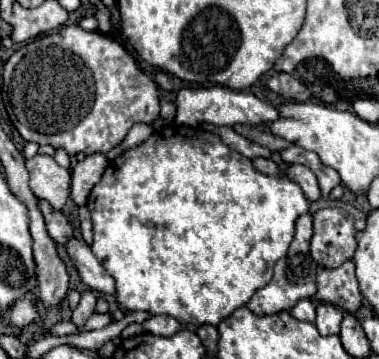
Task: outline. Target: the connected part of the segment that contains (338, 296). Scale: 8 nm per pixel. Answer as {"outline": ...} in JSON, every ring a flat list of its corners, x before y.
{"outline":[[345,261,339,269,319,269,317,273,317,295,315,301,327,301,339,305,345,311,359,309,363,297,359,293,353,261]]}

